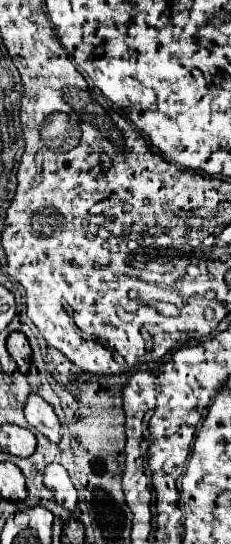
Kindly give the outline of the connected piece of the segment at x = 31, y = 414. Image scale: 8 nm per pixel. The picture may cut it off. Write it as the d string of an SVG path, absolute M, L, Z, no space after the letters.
M30 395L24 407L26 421L36 427L44 437L48 437L52 443L60 443L60 421L52 409L42 397Z

